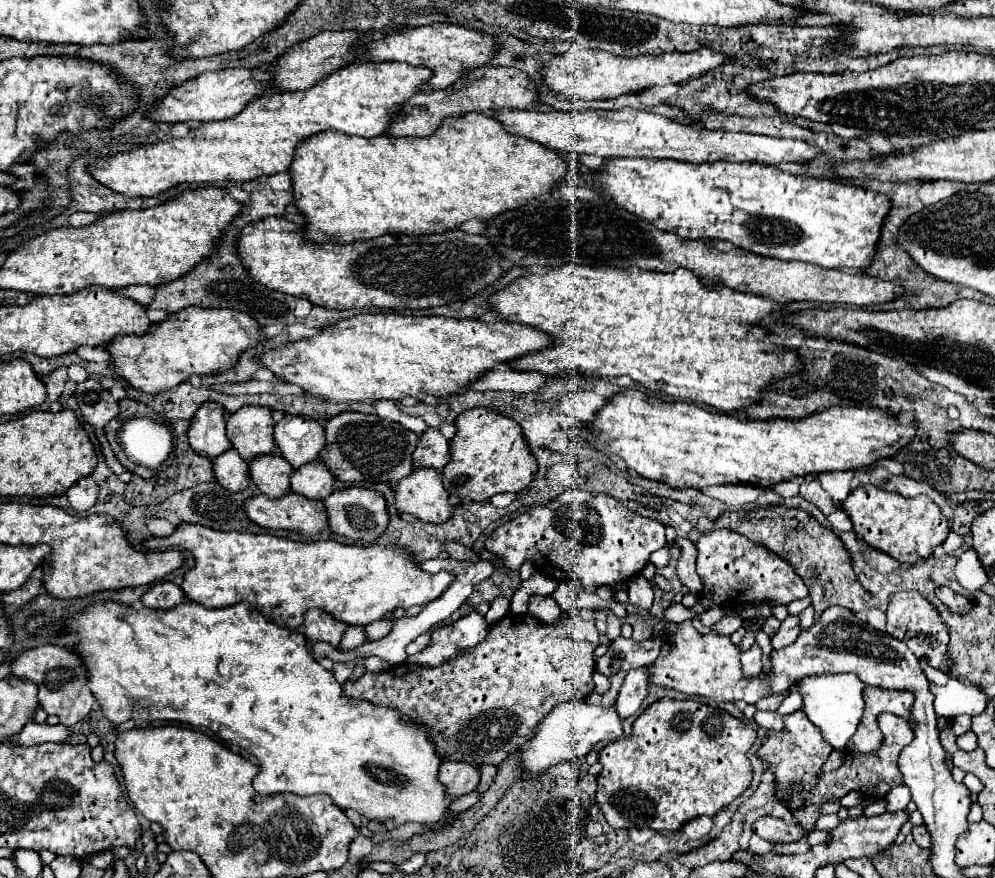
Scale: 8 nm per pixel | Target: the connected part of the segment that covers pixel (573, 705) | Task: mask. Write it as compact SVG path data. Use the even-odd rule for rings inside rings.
M577 700L563 702L563 704L555 706L549 712L549 716L545 716L543 724L539 724L539 728L537 728L535 738L529 740L525 750L521 752L523 766L527 770L525 776L541 774L549 766L559 764L559 762L579 760L585 754L589 754L597 742L601 742L601 740L615 742L621 736L623 736L623 720L613 706L603 708L603 706L591 706L587 702L577 702Z

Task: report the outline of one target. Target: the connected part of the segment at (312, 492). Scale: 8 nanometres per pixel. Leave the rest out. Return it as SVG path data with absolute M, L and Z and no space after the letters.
M313 460L291 474L291 490L309 500L327 498L333 492L333 482L335 476L319 460Z

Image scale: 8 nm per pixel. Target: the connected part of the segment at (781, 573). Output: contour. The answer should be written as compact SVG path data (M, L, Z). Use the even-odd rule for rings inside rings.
M723 528L703 534L695 546L699 550L697 572L705 584L699 602L707 608L717 604L739 606L743 602L765 602L765 600L787 606L789 602L805 598L809 594L807 584L787 560L733 530Z

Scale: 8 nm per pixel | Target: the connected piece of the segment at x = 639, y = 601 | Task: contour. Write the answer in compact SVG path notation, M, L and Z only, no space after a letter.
M643 576L633 578L633 582L629 582L627 586L629 590L629 602L635 604L637 608L649 610L653 604L653 586L649 580L645 580Z

